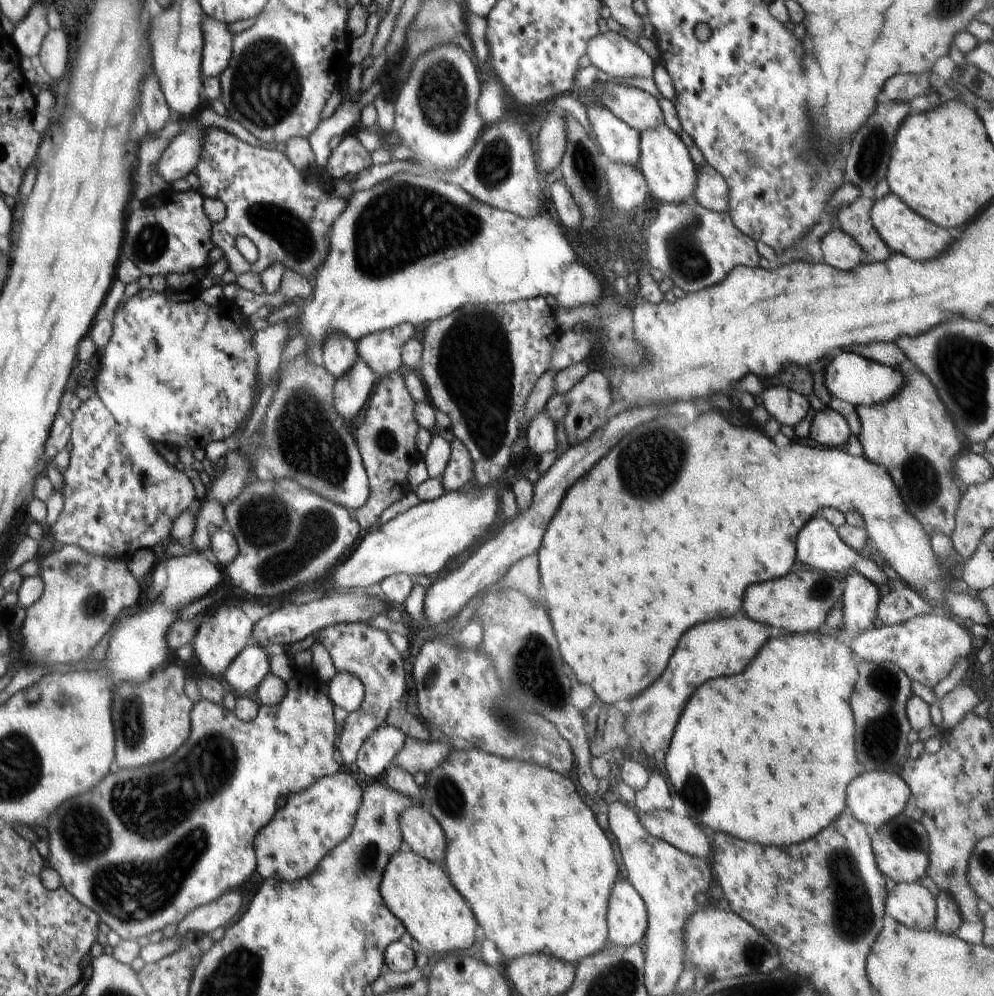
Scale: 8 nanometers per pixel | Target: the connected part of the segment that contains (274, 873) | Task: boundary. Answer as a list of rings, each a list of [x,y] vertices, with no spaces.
[[[346,770],[318,778],[310,788],[298,794],[287,794],[285,806],[277,810],[274,818],[255,836],[257,872],[260,876],[284,882],[310,876],[320,860],[348,838],[362,795],[362,788]]]

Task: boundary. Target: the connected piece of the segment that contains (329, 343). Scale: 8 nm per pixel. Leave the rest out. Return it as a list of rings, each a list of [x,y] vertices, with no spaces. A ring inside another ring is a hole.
[[[332,330],[326,336],[326,341],[320,350],[322,351],[323,366],[335,380],[346,376],[358,360],[357,343],[350,340],[348,336],[332,332]]]

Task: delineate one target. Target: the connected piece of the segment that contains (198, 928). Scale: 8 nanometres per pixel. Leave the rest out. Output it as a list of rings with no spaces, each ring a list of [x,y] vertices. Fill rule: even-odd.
[[[233,891],[225,892],[214,902],[190,910],[178,924],[175,936],[182,936],[188,930],[208,935],[219,926],[227,927],[241,906],[240,894]]]

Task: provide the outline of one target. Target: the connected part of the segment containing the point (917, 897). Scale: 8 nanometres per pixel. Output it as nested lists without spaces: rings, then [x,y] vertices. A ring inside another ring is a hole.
[[[926,881],[897,882],[885,902],[887,916],[908,928],[934,930],[937,919],[935,891]]]

